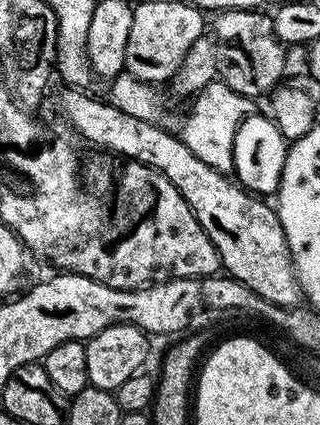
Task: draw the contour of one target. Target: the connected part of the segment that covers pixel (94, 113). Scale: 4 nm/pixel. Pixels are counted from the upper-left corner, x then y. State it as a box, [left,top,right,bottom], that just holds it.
[62,90,303,308]

